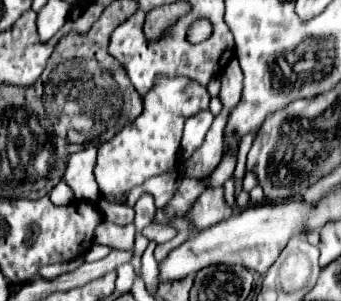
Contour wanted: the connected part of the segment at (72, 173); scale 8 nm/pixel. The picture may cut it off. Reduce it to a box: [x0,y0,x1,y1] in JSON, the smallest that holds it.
[63,146,101,202]

